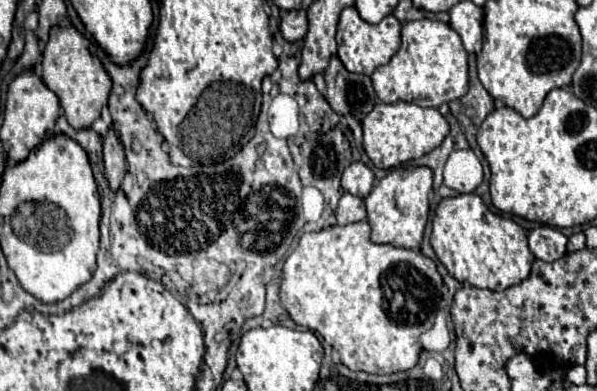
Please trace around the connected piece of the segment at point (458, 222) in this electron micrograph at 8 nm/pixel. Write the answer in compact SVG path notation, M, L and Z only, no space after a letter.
M457 194L439 202L433 218L431 246L455 280L495 292L527 280L535 260L527 246L527 232L513 220L491 212L477 194Z

